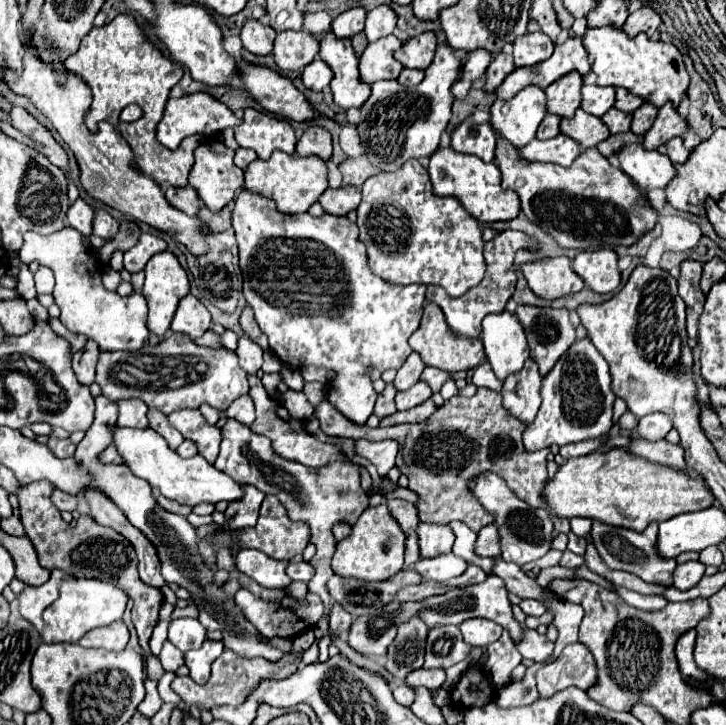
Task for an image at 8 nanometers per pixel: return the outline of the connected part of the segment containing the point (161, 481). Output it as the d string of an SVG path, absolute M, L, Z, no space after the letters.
M115 427L113 443L125 465L133 471L133 475L145 479L153 489L157 489L167 499L179 501L181 505L195 507L199 503L219 503L219 501L239 501L243 497L243 485L231 479L229 475L217 471L211 463L207 463L201 455L191 459L179 457L165 445L165 439L153 429L125 429Z

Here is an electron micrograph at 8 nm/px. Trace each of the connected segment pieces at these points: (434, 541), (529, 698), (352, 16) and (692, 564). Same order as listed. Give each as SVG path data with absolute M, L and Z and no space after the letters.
M419 523L417 537L419 537L421 557L437 557L449 553L455 541L455 535L449 529L449 525L441 523Z
M531 665L525 673L525 679L519 683L509 683L497 693L495 703L499 707L511 707L511 705L531 705L533 701L539 699L539 691L535 687L535 671L541 669L541 665Z
M349 9L345 13L341 13L335 21L333 21L333 33L335 37L343 37L343 39L351 39L353 35L363 31L365 25L365 9Z
M689 561L689 563L677 565L677 569L673 573L673 587L679 591L687 591L687 589L695 587L703 575L705 575L705 567L699 561Z

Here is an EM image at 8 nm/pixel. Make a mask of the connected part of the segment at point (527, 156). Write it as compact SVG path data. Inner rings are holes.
M557 135L547 141L533 139L529 145L521 147L517 155L523 161L541 161L541 163L555 163L561 167L569 167L581 151L583 151L581 145L577 145L571 137Z

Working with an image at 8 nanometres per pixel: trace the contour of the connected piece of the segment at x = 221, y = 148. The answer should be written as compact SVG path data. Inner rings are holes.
M219 139L203 141L195 149L195 165L189 173L189 185L197 191L199 199L211 209L221 211L229 201L235 199L235 193L243 187L243 171L233 163L233 149L225 147Z

